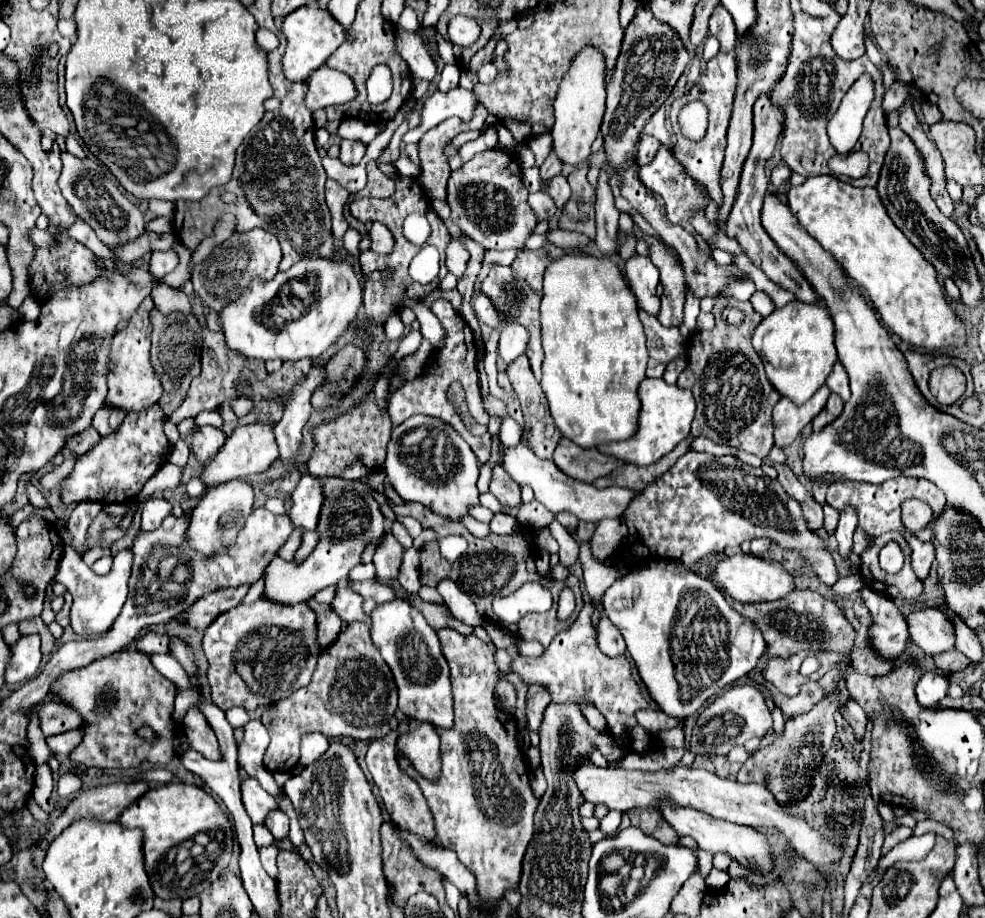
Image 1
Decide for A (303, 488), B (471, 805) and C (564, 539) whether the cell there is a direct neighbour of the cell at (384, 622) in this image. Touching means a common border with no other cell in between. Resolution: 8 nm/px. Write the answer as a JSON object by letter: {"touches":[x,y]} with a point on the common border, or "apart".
{"A":"apart","B":{"touches":[450,682]},"C":"apart"}

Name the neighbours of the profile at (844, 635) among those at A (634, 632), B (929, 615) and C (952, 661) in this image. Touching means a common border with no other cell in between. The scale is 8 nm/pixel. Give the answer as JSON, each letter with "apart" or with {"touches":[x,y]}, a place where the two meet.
{"A":{"touches":[751,621]},"B":"apart","C":"apart"}

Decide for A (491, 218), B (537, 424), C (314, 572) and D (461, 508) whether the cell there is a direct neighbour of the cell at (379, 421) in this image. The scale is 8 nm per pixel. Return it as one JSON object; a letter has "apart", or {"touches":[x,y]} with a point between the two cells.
{"A":"apart","B":"apart","C":{"touches":[339,477]},"D":{"touches":[386,447]}}

